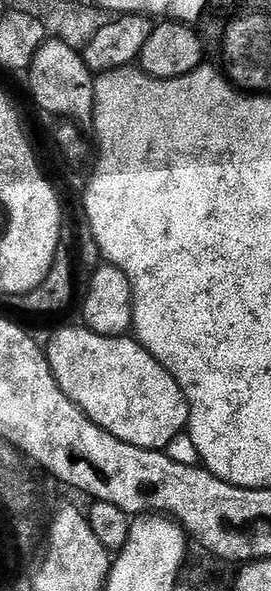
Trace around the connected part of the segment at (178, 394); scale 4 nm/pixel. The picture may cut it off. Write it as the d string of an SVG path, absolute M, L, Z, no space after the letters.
M81 326L81 328L60 328L52 336L52 341L46 344L46 355L48 358L48 365L52 367L52 373L54 378L58 382L58 386L61 390L69 396L69 398L76 403L83 410L87 416L89 416L99 428L105 428L110 434L114 434L114 438L118 438L122 442L126 442L130 446L138 446L139 448L145 448L151 452L158 452L167 449L168 443L171 440L176 440L188 427L188 410L189 403L187 397L184 396L184 389L181 388L179 381L172 376L172 373L160 364L156 359L148 353L139 340L135 338L129 338L127 335L122 336L103 336L97 332L92 331L87 326Z

